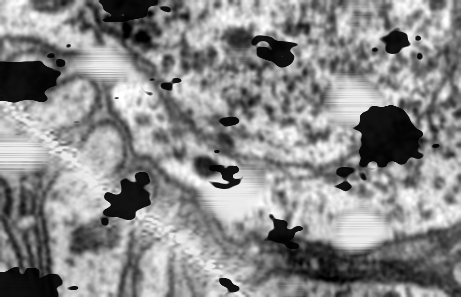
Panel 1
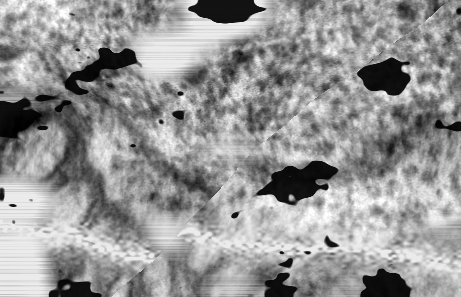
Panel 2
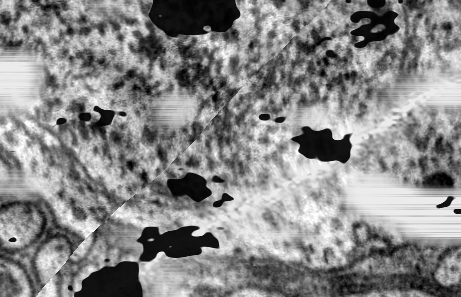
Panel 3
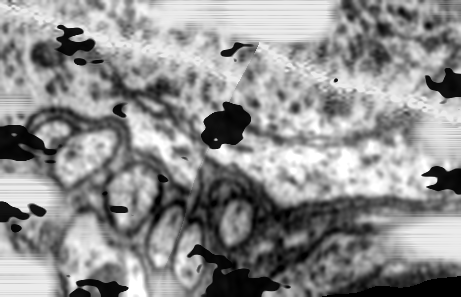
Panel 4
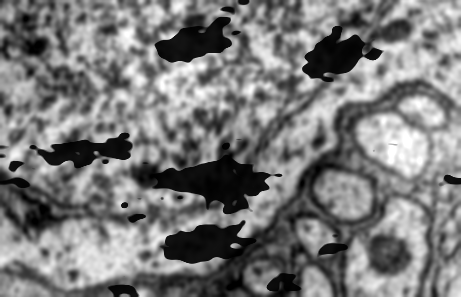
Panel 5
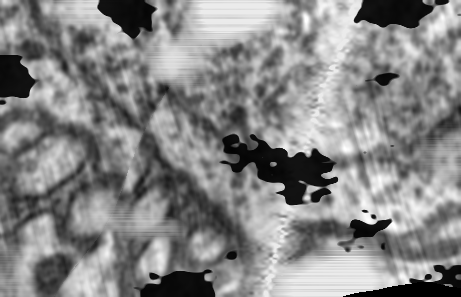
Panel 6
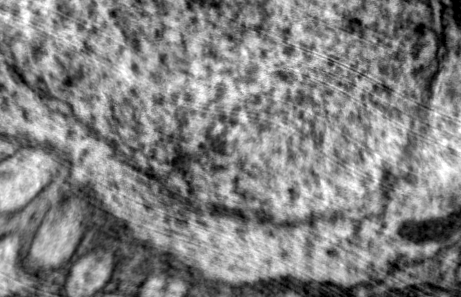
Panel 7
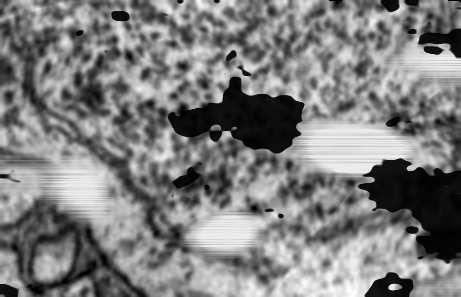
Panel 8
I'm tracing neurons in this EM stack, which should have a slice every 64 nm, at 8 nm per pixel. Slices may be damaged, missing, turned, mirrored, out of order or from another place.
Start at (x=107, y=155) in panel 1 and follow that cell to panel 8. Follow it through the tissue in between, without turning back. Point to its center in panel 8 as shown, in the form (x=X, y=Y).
(x=51, y=264)

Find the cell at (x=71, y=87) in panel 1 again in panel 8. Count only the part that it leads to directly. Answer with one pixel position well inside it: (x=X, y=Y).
(x=5, y=196)

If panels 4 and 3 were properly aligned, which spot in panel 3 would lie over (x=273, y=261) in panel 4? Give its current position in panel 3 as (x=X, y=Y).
(x=191, y=296)

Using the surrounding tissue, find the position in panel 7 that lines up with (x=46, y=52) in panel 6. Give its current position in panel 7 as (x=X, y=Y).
(x=2, y=64)

